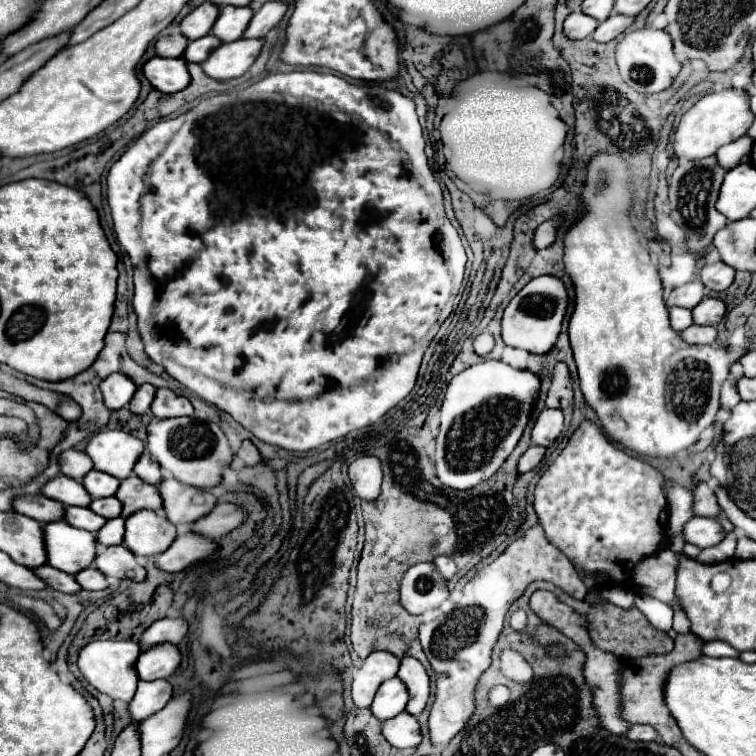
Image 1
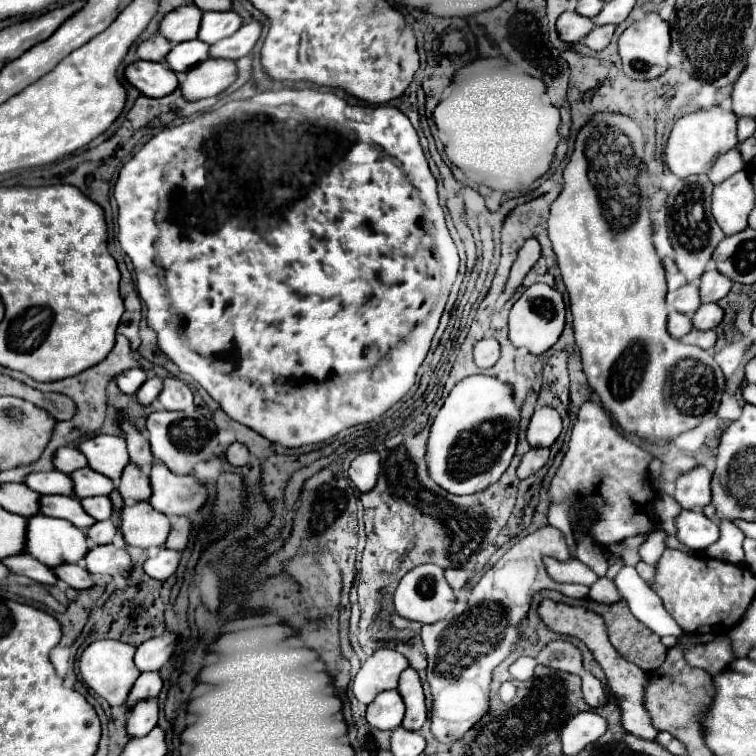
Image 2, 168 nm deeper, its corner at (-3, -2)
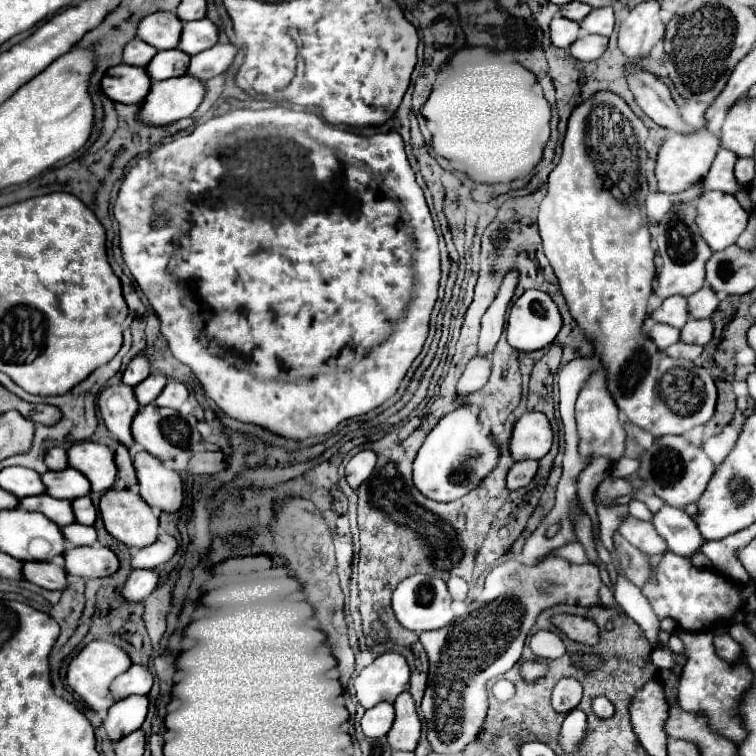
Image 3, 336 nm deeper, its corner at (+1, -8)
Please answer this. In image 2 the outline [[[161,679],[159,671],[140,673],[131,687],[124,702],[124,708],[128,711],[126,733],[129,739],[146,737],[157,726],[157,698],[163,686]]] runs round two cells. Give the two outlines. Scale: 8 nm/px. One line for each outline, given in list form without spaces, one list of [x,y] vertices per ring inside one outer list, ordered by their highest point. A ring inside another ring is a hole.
[[[159,671],[140,673],[124,702],[126,711],[130,711],[141,701],[157,699],[163,686],[161,679]]]
[[[157,699],[141,701],[128,711],[126,733],[129,739],[146,737],[157,726],[159,705]]]

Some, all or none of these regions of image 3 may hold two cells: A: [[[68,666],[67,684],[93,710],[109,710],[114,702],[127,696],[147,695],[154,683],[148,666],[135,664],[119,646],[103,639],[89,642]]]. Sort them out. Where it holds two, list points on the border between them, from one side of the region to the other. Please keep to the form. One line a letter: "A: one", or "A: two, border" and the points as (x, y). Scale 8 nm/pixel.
A: two, border (133, 662), (110, 684), (115, 701)

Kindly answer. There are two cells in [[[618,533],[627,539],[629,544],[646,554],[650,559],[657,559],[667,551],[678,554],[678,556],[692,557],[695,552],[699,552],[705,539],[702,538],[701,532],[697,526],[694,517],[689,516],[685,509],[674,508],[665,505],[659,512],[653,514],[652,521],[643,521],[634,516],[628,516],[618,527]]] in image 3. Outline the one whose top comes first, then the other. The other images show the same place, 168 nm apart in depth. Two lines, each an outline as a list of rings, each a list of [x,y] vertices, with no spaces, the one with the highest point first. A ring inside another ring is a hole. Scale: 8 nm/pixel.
[[[665,505],[653,514],[652,523],[656,532],[666,540],[669,551],[678,556],[692,557],[705,544],[697,522],[685,509]]]
[[[628,516],[618,527],[618,533],[627,539],[629,544],[646,554],[650,559],[657,559],[667,551],[666,540],[656,532],[652,521],[643,521]]]

